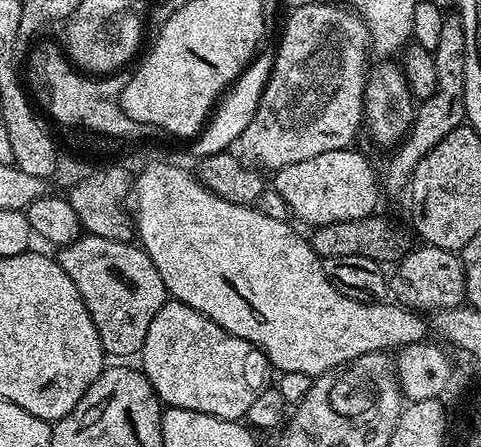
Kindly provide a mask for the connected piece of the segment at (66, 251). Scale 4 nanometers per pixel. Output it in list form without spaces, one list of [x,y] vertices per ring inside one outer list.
[[[82,234],[75,242],[64,245],[58,252],[61,253],[56,253],[55,259],[67,278],[75,282],[75,290],[79,290],[79,298],[83,298],[87,306],[91,322],[95,322],[95,330],[99,330],[101,345],[106,353],[110,357],[136,357],[147,338],[147,330],[151,330],[151,322],[155,322],[155,314],[159,314],[159,310],[167,302],[163,278],[159,278],[159,270],[155,270],[145,249],[133,242]]]

